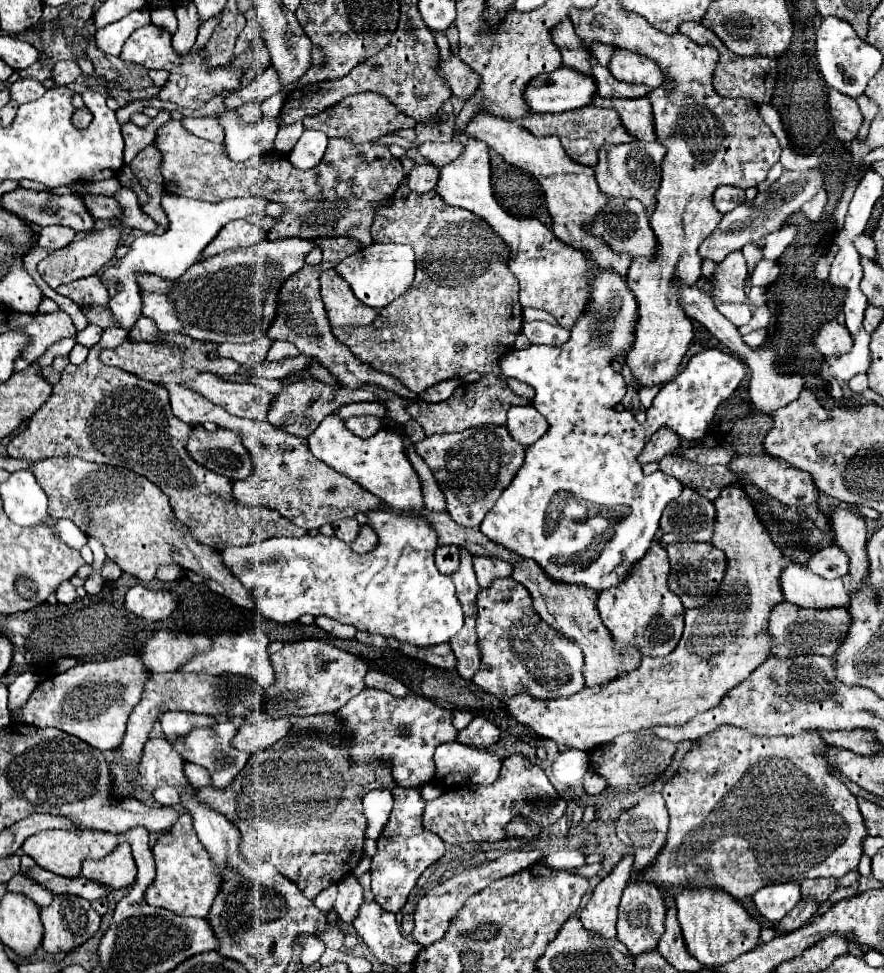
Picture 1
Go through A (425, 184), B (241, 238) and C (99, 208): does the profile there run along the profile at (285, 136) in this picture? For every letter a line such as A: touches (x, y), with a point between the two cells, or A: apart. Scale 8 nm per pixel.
A: apart
B: apart
C: apart

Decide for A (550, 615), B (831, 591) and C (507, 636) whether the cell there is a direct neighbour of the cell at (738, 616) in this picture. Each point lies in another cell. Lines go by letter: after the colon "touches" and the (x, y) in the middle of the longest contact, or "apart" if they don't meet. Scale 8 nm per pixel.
A: touches (616, 677)
B: touches (778, 581)
C: touches (541, 697)

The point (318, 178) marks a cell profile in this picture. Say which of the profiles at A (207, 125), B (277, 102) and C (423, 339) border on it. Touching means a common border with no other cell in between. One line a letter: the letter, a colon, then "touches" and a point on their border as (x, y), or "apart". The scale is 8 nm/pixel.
A: touches (197, 135)
B: touches (242, 161)
C: touches (376, 212)

